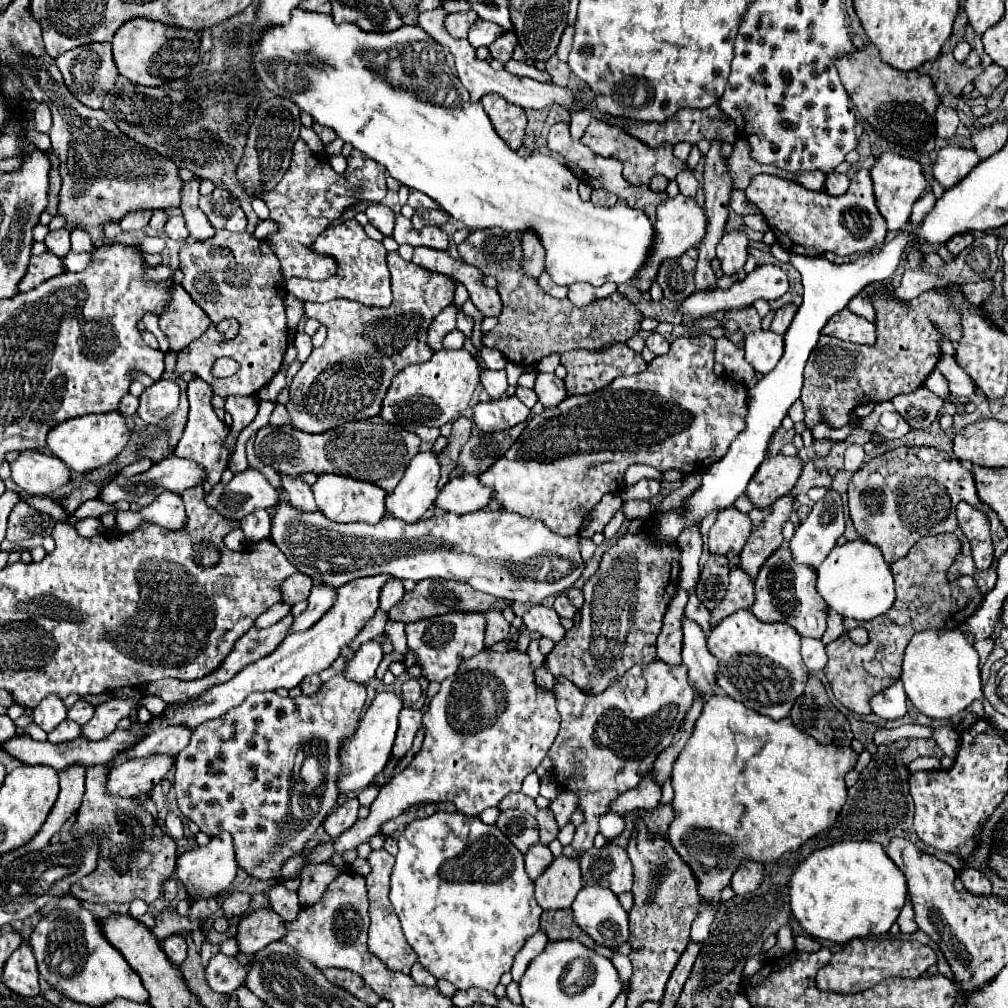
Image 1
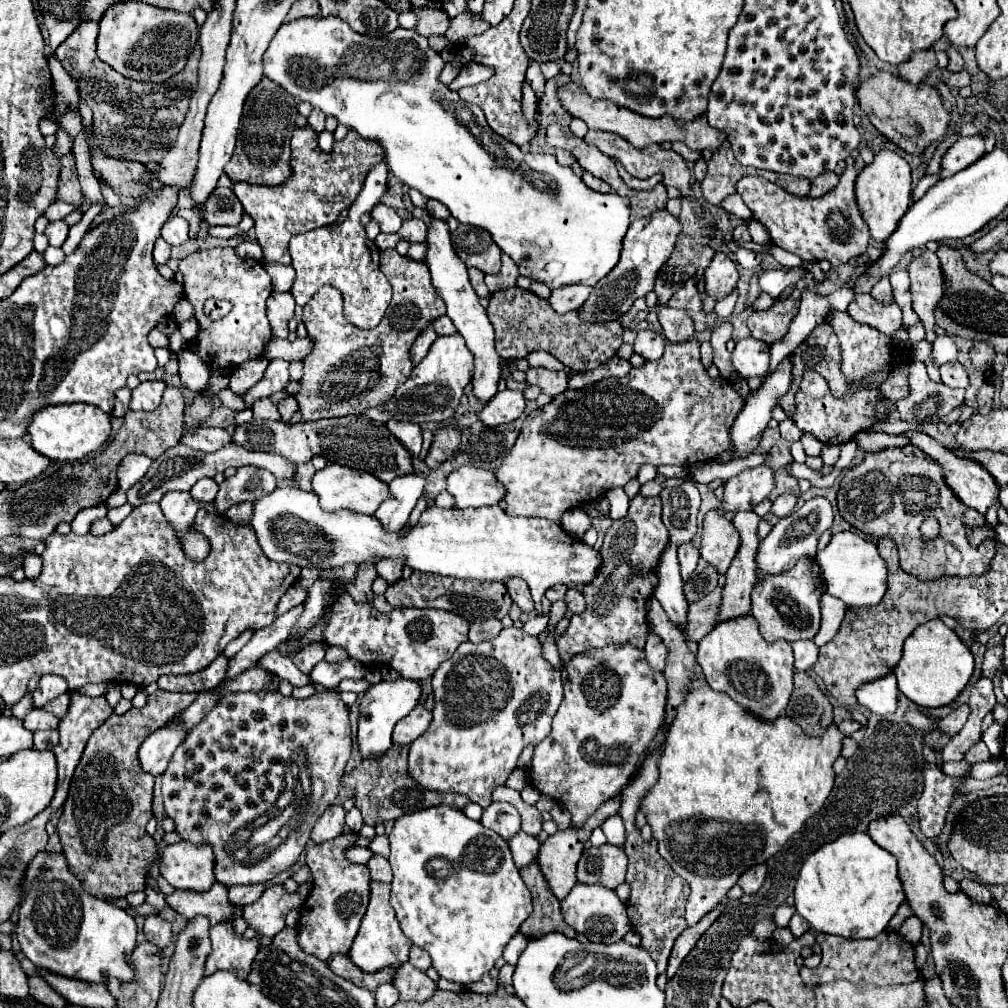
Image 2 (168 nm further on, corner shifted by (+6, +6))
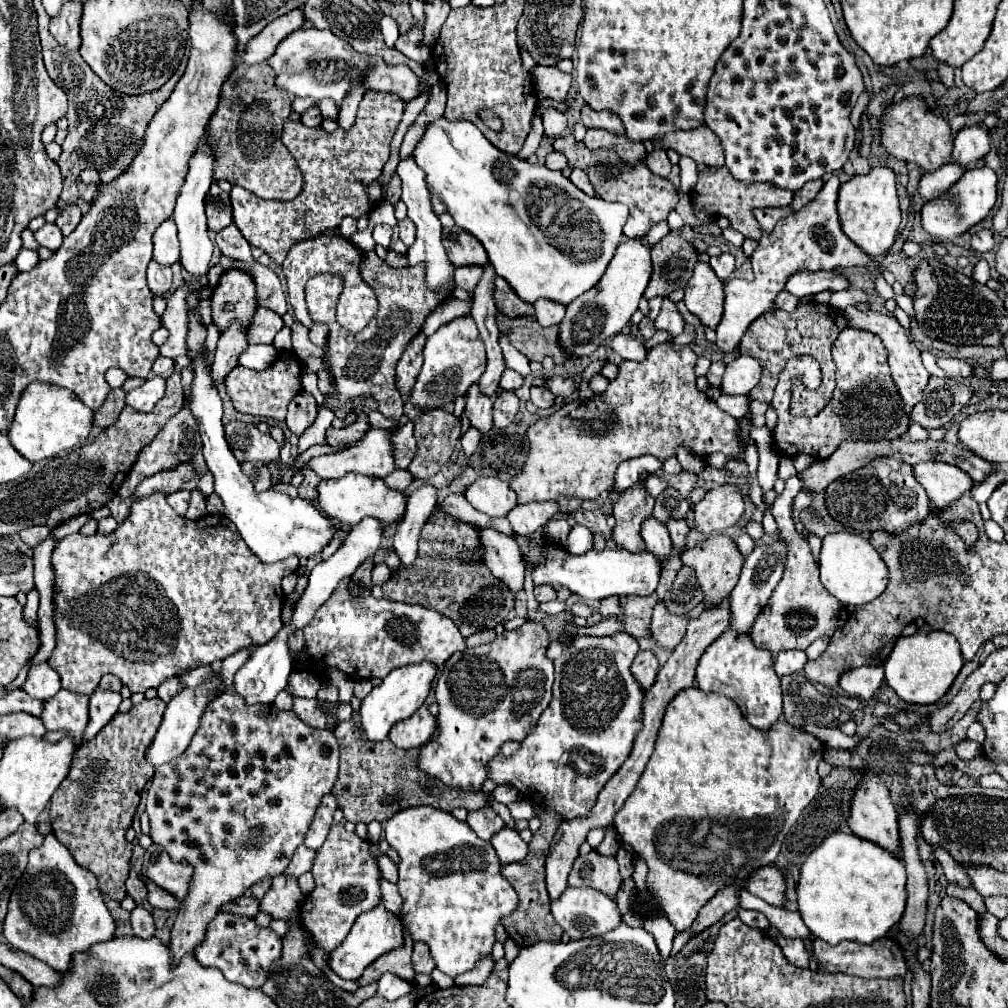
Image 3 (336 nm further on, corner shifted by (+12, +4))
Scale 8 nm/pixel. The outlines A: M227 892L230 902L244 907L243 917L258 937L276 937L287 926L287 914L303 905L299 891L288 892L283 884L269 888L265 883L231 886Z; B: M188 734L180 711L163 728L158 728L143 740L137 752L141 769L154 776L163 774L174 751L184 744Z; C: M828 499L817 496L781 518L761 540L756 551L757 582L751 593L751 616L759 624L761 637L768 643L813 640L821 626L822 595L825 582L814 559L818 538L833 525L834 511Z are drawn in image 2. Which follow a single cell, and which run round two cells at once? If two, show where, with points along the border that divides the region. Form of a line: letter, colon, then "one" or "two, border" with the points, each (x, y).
A: two, border (267, 889), (253, 902), (243, 906)
B: one
C: two, border (813, 560), (808, 557), (802, 557), (790, 569), (769, 575), (757, 581)

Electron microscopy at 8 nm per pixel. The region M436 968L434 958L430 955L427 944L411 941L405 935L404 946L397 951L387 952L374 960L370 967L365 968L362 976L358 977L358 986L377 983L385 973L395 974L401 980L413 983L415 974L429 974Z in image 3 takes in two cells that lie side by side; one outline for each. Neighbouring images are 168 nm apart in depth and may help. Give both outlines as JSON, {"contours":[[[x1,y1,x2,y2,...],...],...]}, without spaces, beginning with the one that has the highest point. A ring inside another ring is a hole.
{"contours":[[[405,935,404,946,397,951,387,952,374,960,370,967,365,968,362,976,358,977,358,986,377,983,385,973,395,974,401,980,413,983,416,972,413,970,411,957,413,954,414,941,411,941,409,935]],[[423,942,414,943,411,962,413,964,413,970,416,974,424,973,430,975,434,968,436,968,434,958,430,955,427,944,424,944]]]}

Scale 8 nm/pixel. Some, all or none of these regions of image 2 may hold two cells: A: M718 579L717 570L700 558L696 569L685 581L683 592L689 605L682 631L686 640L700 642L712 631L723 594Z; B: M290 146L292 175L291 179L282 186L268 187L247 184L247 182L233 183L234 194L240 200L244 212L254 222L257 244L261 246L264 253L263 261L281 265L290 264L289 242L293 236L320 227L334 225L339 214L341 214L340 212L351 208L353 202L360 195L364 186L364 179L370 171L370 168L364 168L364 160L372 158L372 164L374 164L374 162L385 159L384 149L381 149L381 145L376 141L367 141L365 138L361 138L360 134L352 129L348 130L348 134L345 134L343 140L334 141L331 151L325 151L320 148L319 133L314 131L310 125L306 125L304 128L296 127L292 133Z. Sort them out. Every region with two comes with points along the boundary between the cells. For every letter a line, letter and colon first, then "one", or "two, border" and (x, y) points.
A: two, border (717, 587), (700, 599), (689, 603)
B: one

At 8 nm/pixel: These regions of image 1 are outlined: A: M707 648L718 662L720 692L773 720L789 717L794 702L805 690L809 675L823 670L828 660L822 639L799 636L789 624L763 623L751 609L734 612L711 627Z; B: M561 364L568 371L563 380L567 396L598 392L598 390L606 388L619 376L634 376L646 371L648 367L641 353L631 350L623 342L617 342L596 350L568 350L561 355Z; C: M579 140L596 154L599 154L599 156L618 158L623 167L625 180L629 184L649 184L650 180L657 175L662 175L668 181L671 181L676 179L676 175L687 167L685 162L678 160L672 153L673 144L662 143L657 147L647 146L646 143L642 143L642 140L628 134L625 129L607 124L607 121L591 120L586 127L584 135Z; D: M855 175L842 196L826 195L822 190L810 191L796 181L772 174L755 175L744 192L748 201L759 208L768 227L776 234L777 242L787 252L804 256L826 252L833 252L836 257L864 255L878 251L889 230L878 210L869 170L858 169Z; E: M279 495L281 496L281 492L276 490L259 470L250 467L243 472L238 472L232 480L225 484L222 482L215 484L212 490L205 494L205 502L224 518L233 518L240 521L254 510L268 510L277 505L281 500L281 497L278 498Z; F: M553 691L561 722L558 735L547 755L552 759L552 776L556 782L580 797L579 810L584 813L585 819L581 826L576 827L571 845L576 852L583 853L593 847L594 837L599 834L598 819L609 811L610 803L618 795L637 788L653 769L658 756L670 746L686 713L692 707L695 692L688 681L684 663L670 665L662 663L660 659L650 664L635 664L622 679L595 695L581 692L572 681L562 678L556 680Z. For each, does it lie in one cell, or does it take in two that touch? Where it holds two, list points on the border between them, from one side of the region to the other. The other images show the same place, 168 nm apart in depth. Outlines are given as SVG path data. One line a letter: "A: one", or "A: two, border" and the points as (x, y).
A: two, border (803, 637), (800, 641), (800, 655), (802, 662), (810, 673)
B: one
C: one
D: one
E: one
F: one

